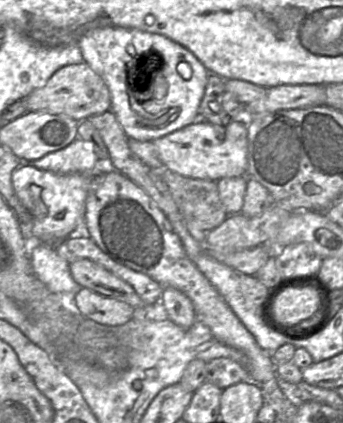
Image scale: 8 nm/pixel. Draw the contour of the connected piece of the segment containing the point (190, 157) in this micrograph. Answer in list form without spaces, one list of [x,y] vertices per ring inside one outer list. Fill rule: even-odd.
[[[202,119],[153,141],[158,156],[167,168],[180,175],[218,181],[226,177],[246,176],[248,170],[248,119],[226,126]]]

